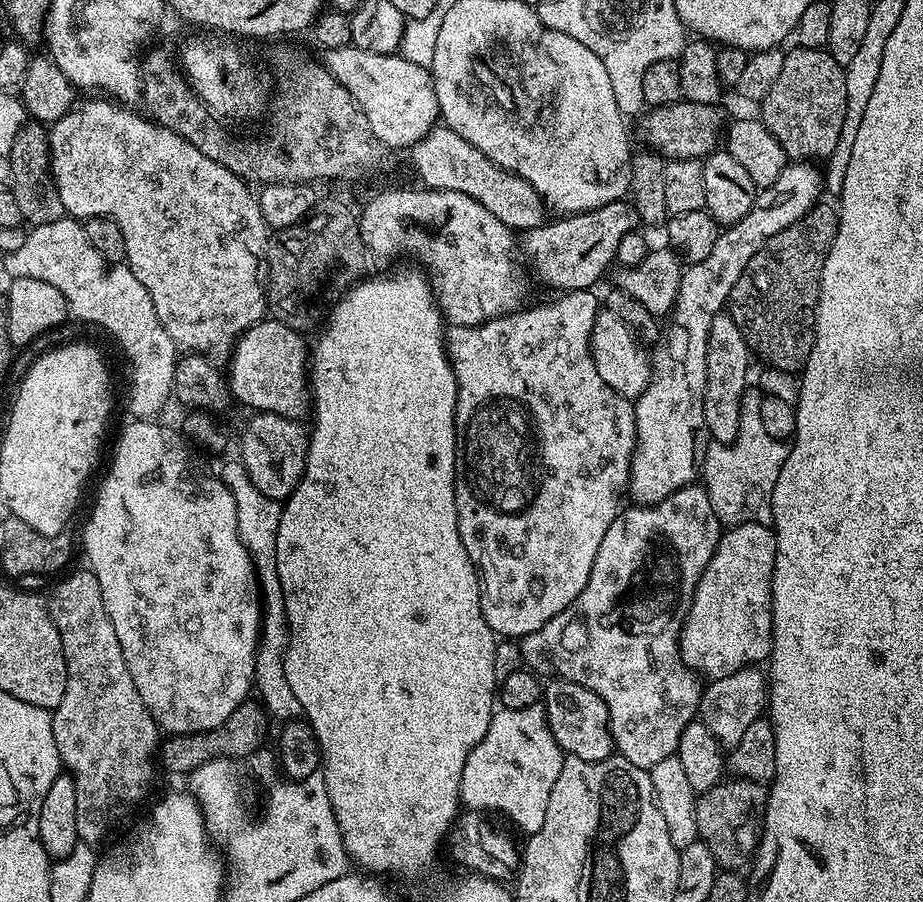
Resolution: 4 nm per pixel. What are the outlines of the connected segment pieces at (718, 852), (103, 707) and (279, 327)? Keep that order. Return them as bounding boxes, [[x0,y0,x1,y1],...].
[[696,778,768,870],[46,570,162,846],[226,318,310,421]]

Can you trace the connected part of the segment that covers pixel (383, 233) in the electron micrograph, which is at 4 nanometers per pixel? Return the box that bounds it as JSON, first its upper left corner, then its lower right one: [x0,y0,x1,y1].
[359,186,529,326]

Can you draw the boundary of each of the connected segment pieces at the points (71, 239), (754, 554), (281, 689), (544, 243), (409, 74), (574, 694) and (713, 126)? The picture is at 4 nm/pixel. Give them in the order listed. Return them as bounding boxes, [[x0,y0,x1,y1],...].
[[3,218,178,418],[680,524,776,681],[222,458,301,722],[522,199,638,293],[323,46,440,149],[542,678,614,764],[639,99,726,161]]

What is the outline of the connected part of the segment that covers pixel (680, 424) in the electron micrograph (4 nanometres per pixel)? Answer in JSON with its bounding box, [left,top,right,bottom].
[627,162,822,505]

